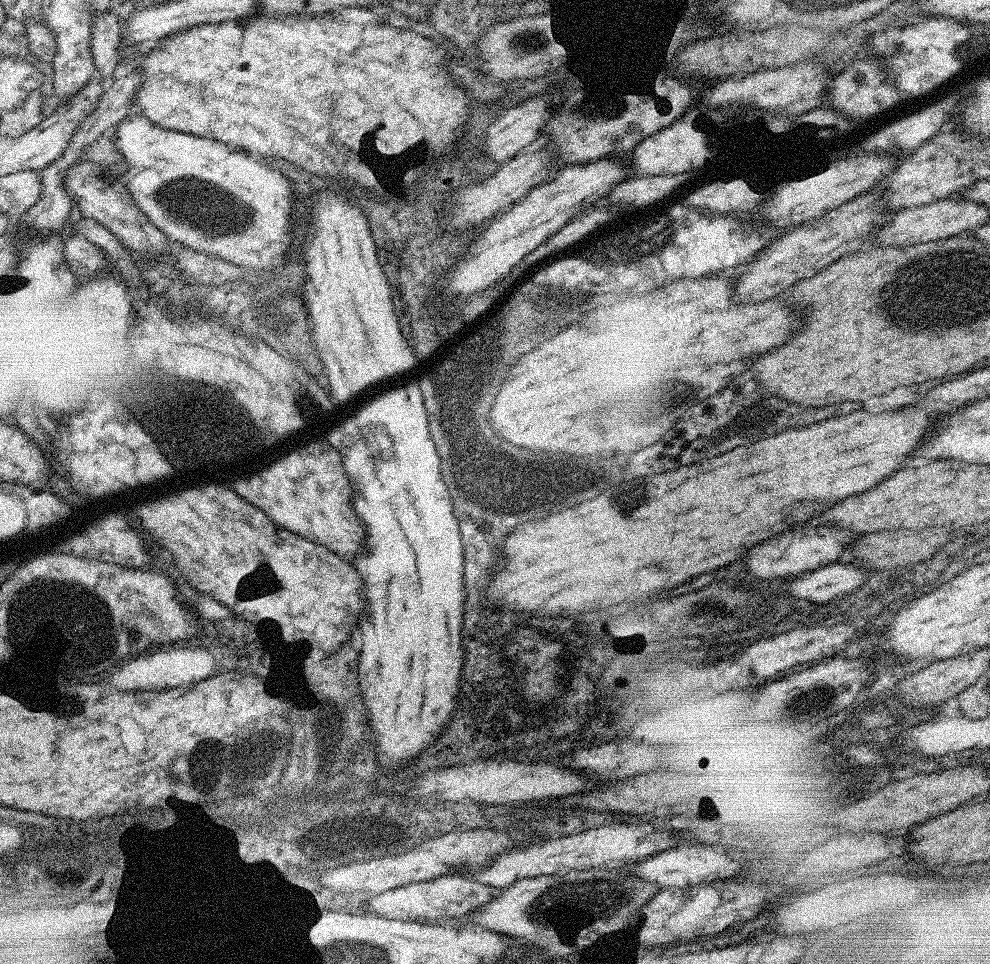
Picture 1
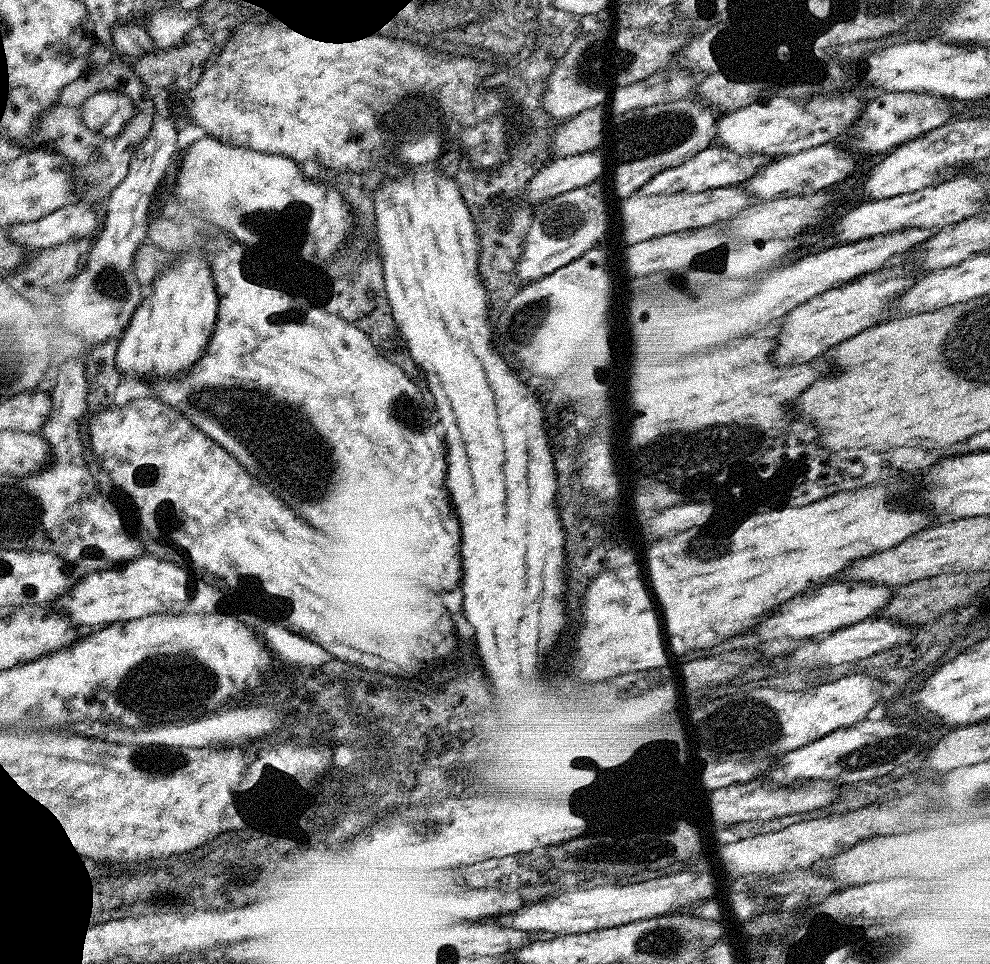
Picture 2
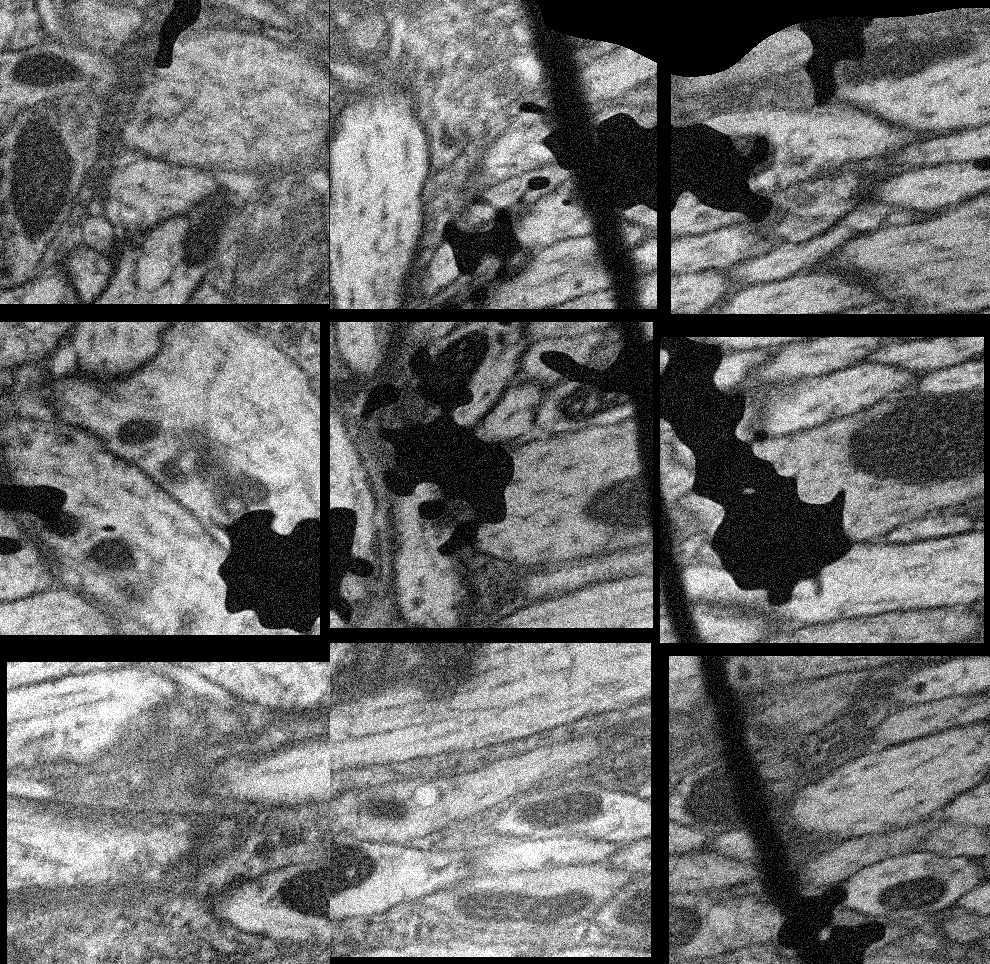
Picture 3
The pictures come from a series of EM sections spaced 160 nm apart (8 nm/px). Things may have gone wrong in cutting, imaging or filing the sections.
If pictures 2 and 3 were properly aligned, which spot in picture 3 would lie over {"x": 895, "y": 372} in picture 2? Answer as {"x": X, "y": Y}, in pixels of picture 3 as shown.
{"x": 833, "y": 465}

